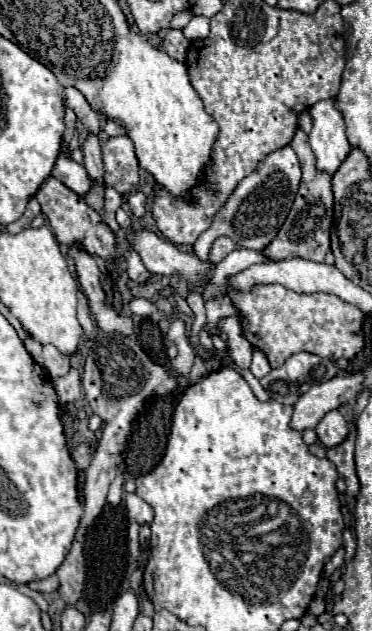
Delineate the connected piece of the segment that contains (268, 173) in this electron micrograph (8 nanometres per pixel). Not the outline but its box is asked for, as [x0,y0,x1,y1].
[194,146,302,260]

